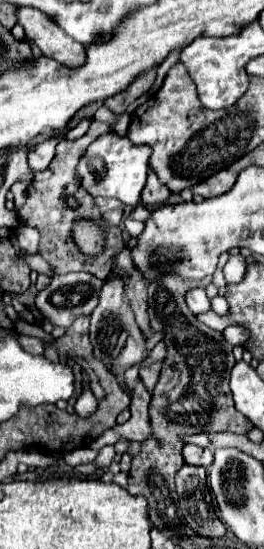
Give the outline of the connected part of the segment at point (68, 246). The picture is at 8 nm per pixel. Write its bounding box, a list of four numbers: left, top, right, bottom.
[17,124,123,280]

